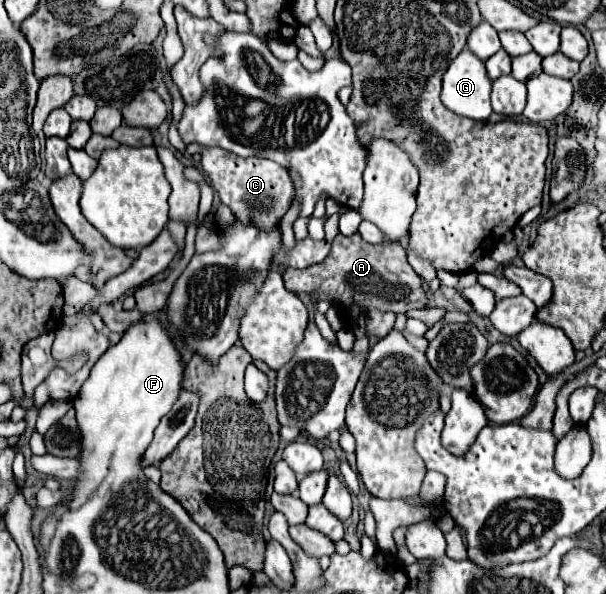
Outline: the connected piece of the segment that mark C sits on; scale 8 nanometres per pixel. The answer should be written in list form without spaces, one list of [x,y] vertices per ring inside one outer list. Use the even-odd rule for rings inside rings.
[[[203,147],[201,157],[203,157],[201,159],[203,173],[209,177],[213,189],[219,193],[221,203],[227,205],[235,217],[265,229],[273,229],[281,221],[293,199],[289,173],[281,165],[269,159],[257,159],[257,157],[245,159],[221,147]]]

